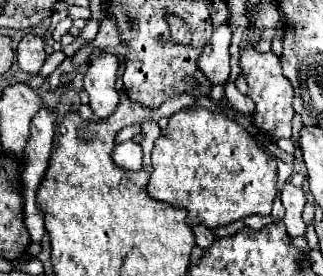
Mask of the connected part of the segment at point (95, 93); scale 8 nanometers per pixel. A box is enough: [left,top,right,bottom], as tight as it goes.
[84,55,118,119]

